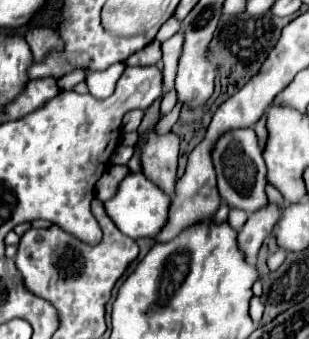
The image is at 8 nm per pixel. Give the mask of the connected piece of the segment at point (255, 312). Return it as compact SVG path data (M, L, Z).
M254 296L250 301L249 314L255 323L259 323L264 313L265 306L260 302L260 298Z

